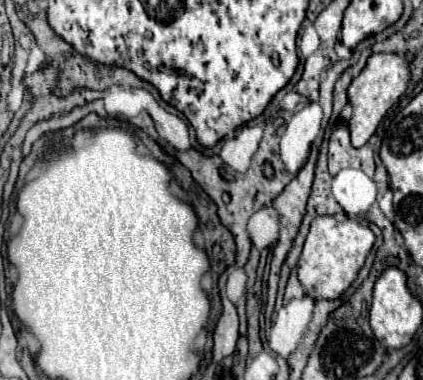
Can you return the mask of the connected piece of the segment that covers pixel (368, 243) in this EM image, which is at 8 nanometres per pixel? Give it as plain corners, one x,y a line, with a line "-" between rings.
319,216
311,222
311,230
307,234
303,254
299,258
299,282
305,288
307,296
315,300
337,300
357,278
363,268
371,248
375,244
375,234
369,226
361,226
351,218
335,218
335,216

